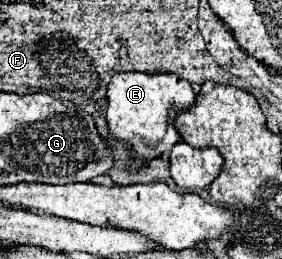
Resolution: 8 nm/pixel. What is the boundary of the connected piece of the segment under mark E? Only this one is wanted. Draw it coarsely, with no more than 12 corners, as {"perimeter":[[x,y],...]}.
{"perimeter":[[122,72],[106,98],[108,136],[134,174],[180,140],[196,94],[174,74]]}

